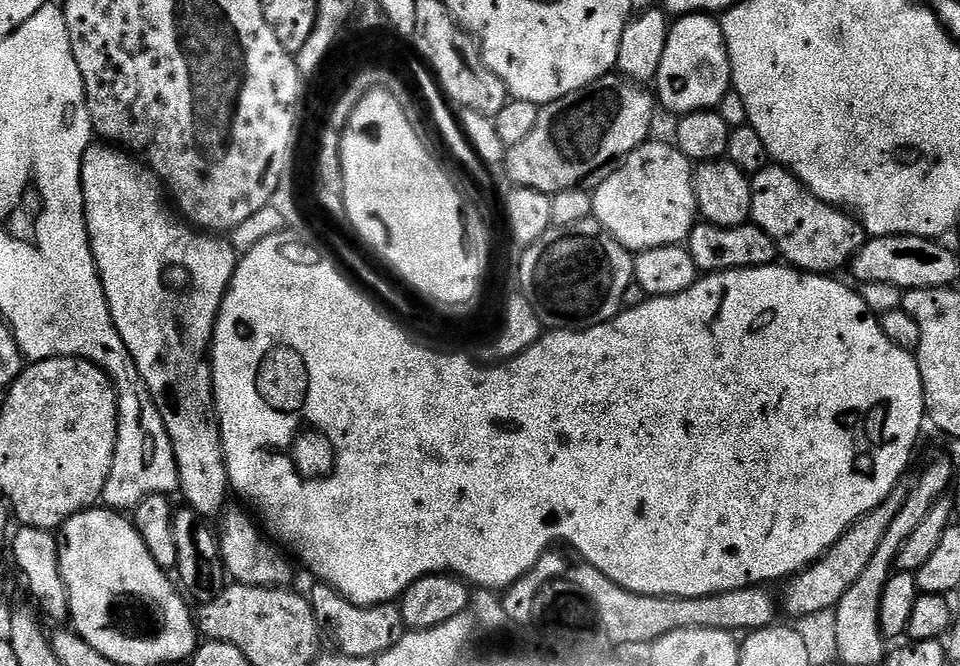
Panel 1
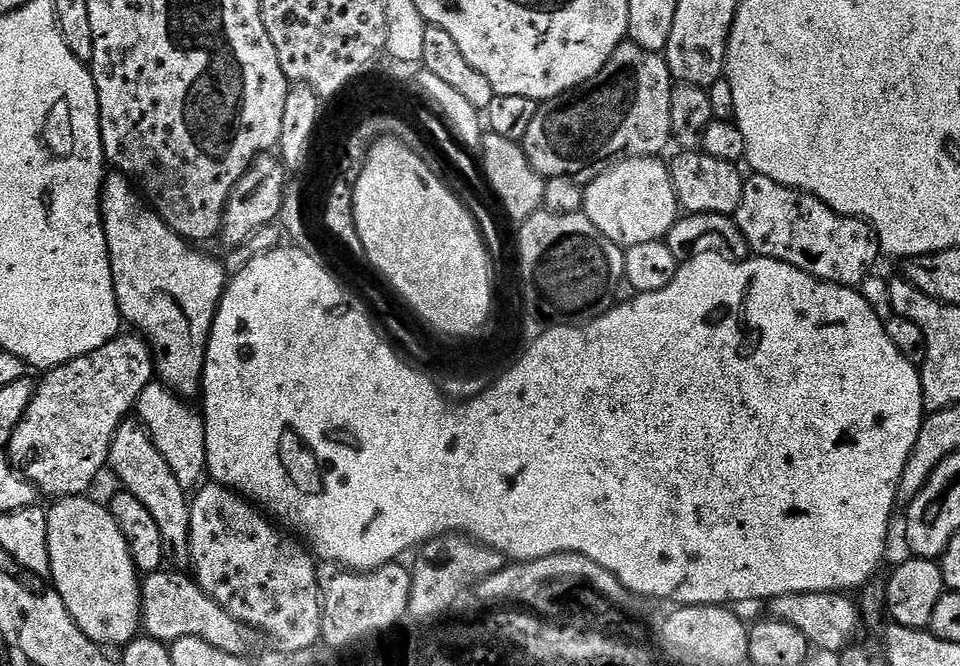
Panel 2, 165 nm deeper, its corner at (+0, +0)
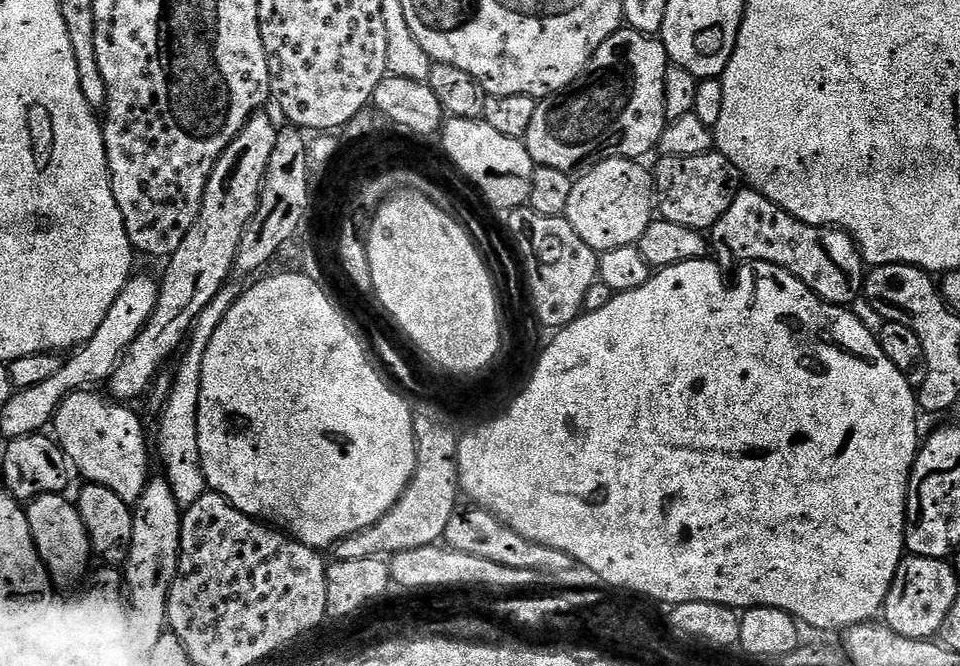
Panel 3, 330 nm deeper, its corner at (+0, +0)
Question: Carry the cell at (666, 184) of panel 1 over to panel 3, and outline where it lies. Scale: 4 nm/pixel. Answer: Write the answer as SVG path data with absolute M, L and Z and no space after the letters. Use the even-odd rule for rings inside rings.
M609 156L593 163L585 176L575 177L564 216L570 226L574 226L578 236L597 254L609 252L618 246L639 245L642 234L646 234L646 226L652 224L654 176L642 165L625 156Z

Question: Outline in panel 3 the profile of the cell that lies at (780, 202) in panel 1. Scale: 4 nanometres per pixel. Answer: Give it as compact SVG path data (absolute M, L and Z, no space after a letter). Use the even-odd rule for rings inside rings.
M744 186L741 187L740 191L737 192L734 202L730 202L730 210L726 210L726 214L722 214L722 218L719 222L714 225L710 230L710 236L713 241L716 240L720 244L724 244L724 248L733 256L736 260L744 260L740 262L751 262L754 260L765 260L768 264L777 264L782 266L786 270L790 270L790 274L794 274L794 278L798 278L804 283L810 290L814 290L816 296L820 296L826 302L831 304L839 304L841 306L852 306L857 302L858 297L863 293L864 290L864 277L866 275L866 265L864 257L861 256L859 248L856 246L855 240L848 235L847 232L843 232L841 228L815 228L810 226L806 222L802 222L798 218L794 218L786 210L782 210L782 206L778 206L774 202L770 202L770 198L766 198L761 192L754 191L753 188Z

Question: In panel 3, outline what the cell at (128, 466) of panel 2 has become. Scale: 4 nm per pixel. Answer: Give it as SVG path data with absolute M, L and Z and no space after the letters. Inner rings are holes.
M88 386L76 388L69 392L56 407L54 435L64 447L64 453L74 465L75 471L77 468L78 471L84 472L84 478L87 481L106 484L113 488L122 499L135 502L139 500L140 493L149 482L148 467L152 464L151 458L148 457L148 436L144 433L144 424L134 409L124 405L127 403L111 395L108 397L100 392L91 392L90 389L91 387Z

